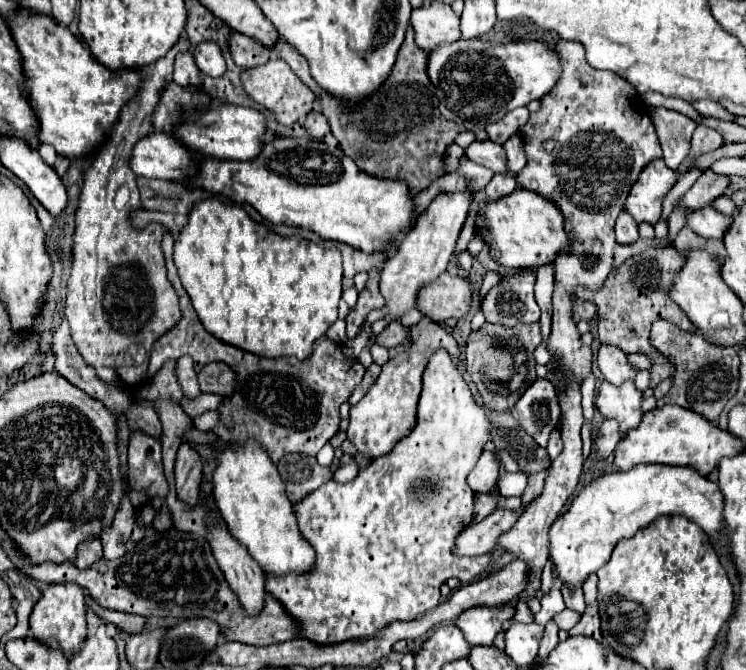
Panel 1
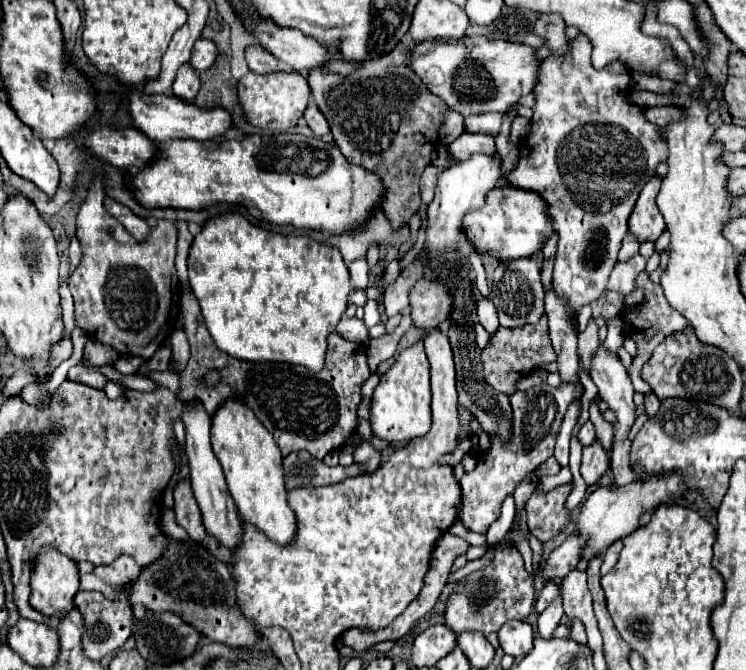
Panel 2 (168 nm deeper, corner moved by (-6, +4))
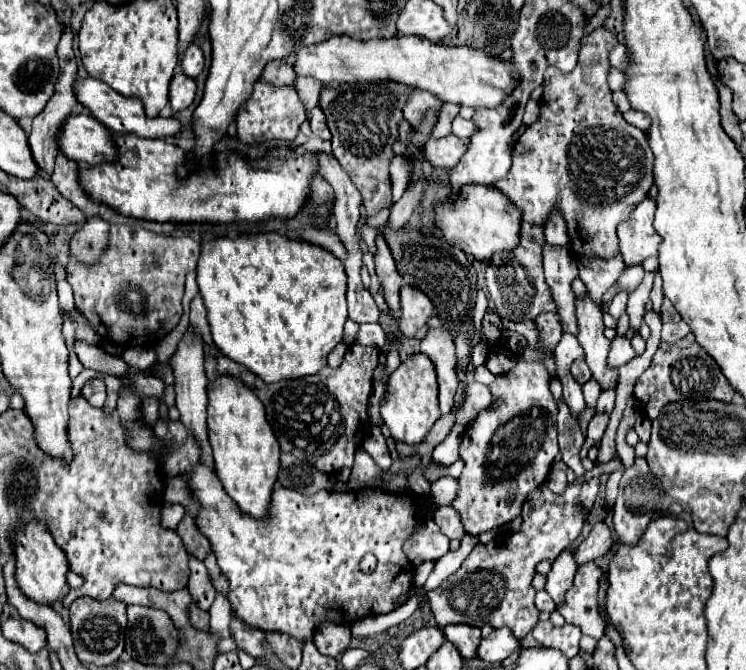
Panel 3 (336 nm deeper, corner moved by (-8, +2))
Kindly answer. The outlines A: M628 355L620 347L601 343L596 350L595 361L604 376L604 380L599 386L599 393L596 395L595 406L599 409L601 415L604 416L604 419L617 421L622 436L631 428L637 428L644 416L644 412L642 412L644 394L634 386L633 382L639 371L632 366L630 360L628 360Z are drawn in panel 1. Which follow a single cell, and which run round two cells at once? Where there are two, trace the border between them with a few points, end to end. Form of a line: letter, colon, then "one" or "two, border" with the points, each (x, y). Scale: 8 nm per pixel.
A: two, border (604, 379), (615, 385), (620, 385), (626, 380), (632, 381)

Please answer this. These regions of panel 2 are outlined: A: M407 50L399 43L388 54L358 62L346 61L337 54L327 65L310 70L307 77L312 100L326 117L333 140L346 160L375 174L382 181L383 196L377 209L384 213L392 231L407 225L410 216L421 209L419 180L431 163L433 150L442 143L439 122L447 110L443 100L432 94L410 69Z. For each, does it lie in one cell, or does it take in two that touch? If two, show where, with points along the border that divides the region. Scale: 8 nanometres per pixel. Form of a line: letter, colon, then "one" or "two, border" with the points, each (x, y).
A: one

